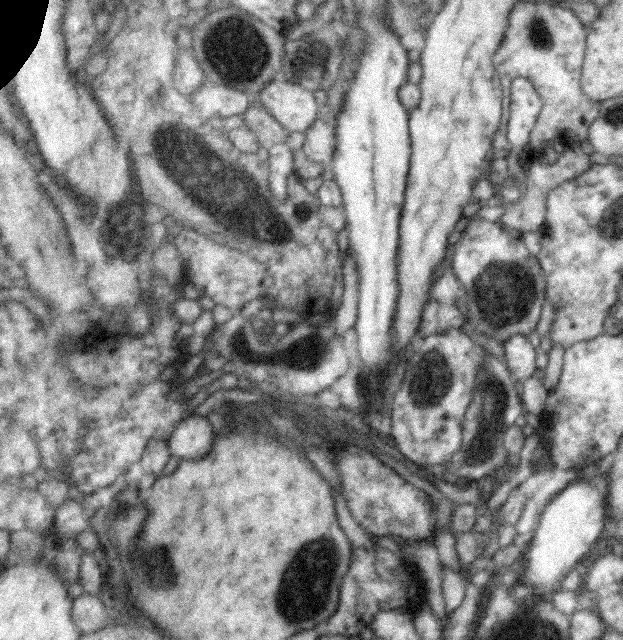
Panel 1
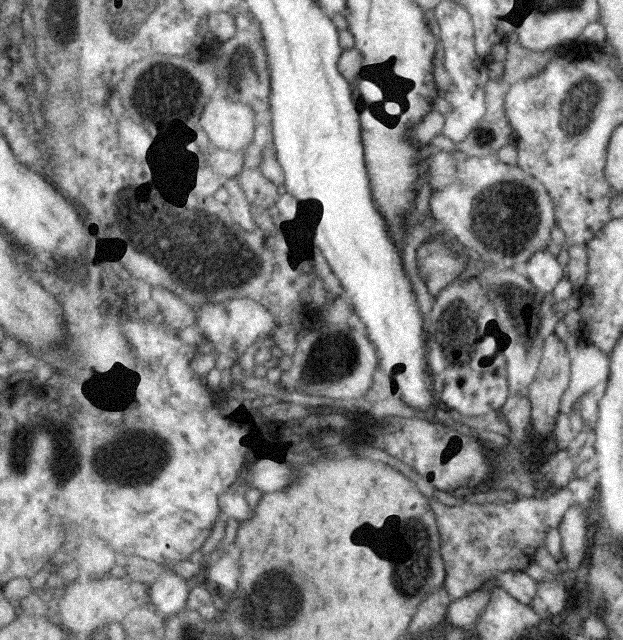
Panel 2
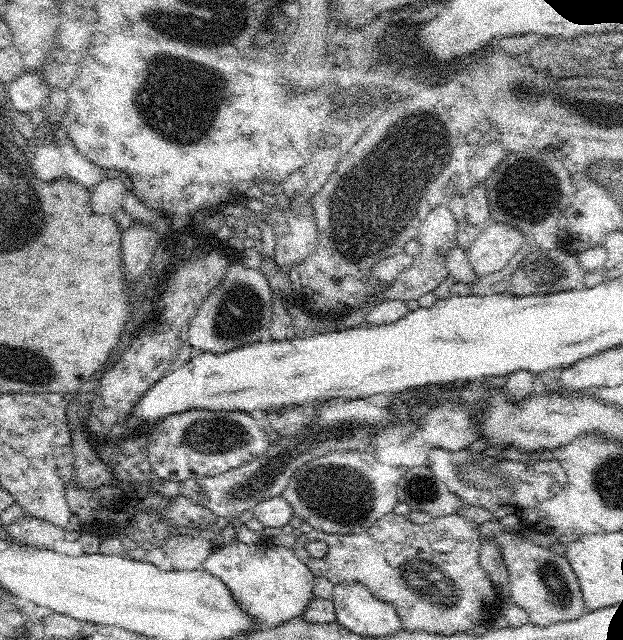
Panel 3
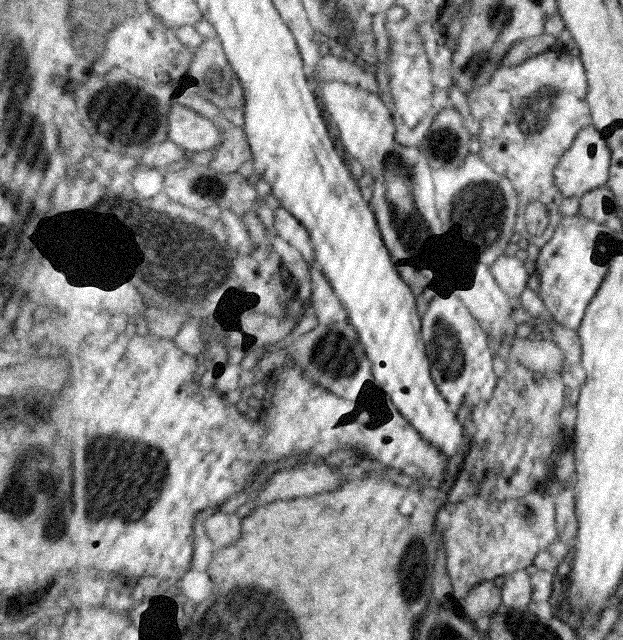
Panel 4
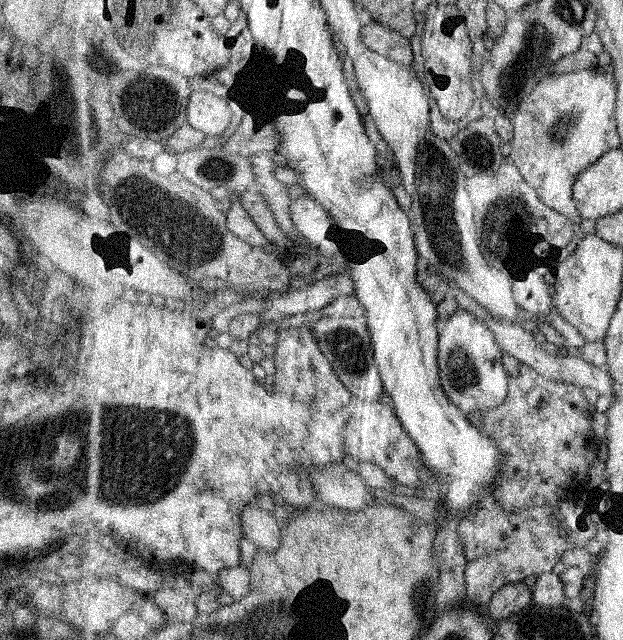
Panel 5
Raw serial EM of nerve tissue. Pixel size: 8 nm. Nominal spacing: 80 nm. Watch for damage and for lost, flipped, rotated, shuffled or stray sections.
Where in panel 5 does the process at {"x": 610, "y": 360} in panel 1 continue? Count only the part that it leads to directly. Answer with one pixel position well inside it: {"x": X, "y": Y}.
{"x": 590, "y": 285}

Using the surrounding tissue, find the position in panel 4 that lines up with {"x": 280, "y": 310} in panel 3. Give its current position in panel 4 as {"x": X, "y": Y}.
{"x": 315, "y": 316}

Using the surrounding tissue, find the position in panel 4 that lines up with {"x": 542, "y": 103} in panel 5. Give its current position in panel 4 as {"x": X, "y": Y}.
{"x": 506, "y": 90}

